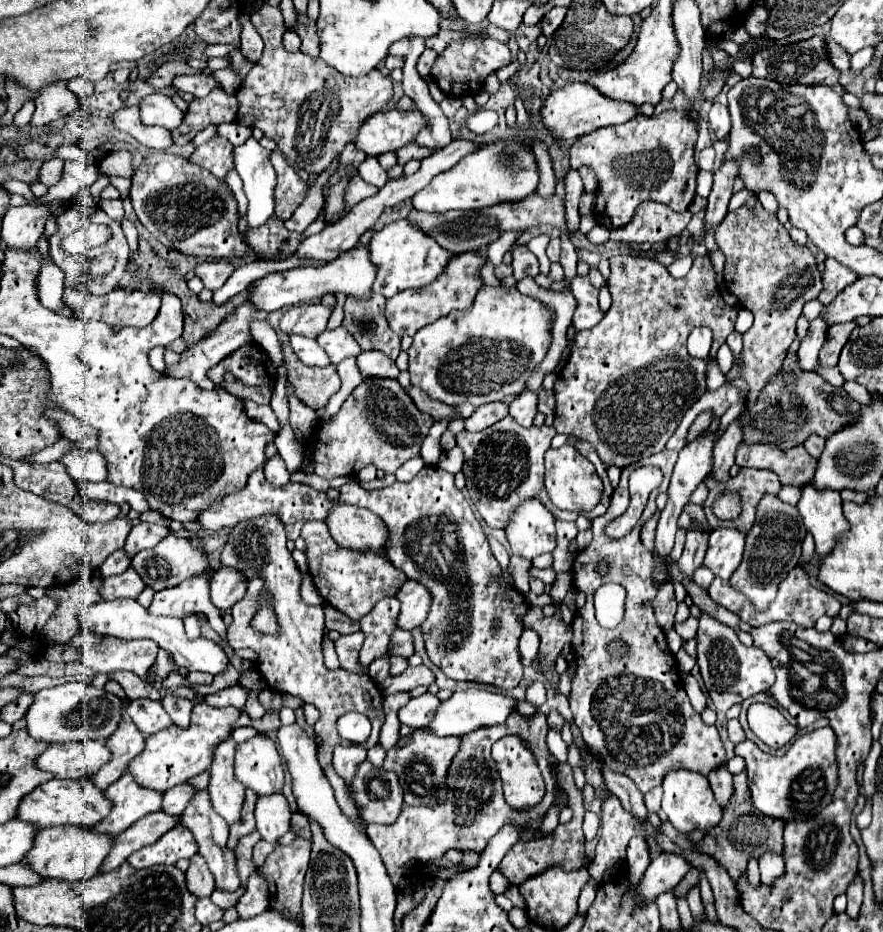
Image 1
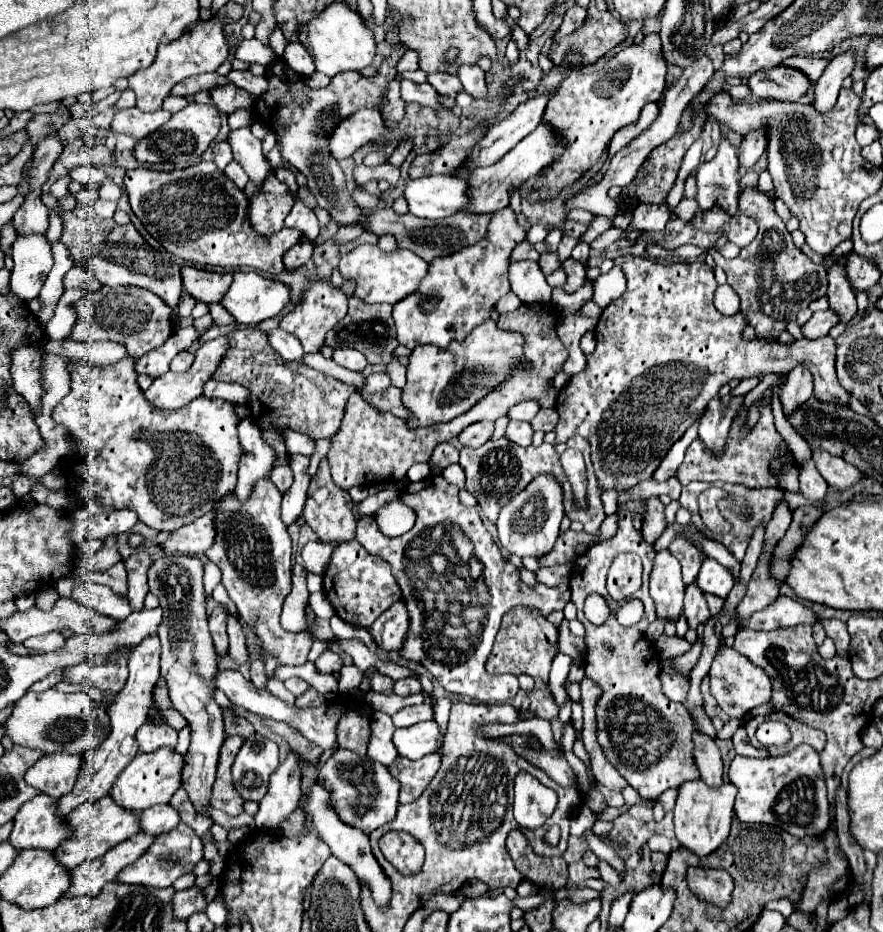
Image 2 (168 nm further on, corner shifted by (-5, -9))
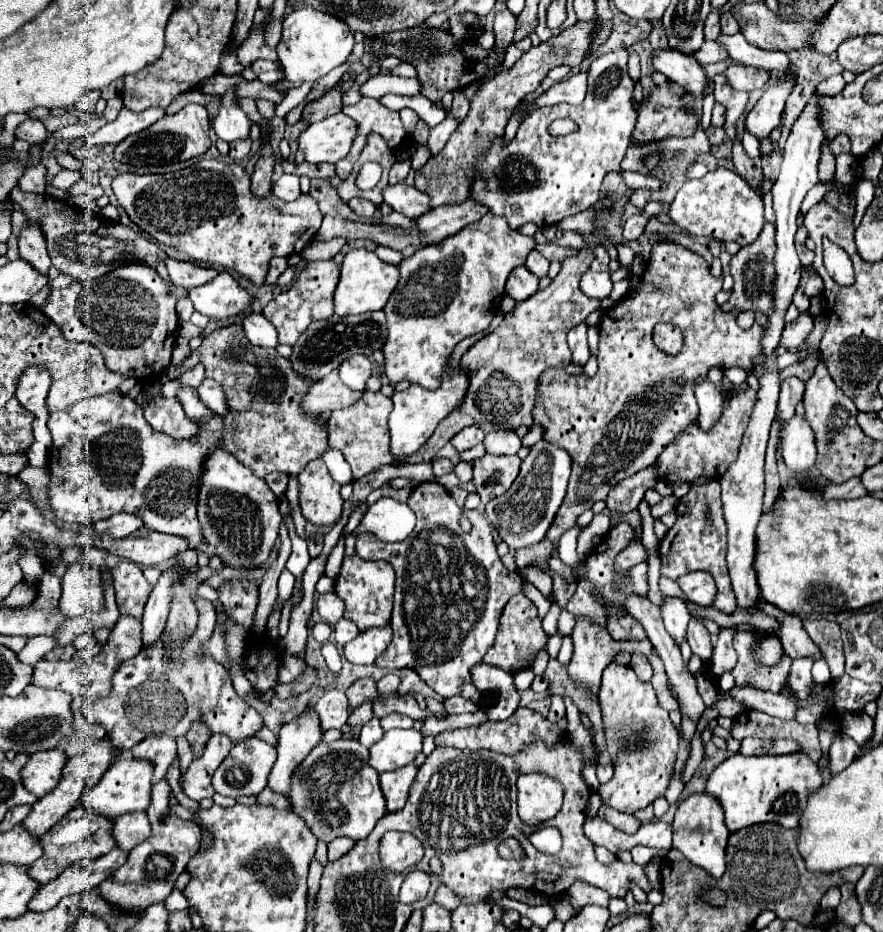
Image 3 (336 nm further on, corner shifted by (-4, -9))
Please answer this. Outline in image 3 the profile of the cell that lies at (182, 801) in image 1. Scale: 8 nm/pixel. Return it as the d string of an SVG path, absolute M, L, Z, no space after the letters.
M144 810L130 812L130 814L116 818L114 828L112 828L112 834L118 842L118 848L128 850L128 852L134 846L138 846L140 842L144 842L146 838L150 838L150 832L152 832L152 826L150 826L150 820Z

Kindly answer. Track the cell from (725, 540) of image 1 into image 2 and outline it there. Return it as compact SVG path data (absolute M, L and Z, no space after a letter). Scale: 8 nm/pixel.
M707 558L703 562L697 578L695 578L695 584L705 594L713 594L713 596L719 596L719 598L727 598L727 594L733 588L733 576L717 560Z

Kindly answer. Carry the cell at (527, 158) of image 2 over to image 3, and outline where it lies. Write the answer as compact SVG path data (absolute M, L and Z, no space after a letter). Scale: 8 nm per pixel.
M474 198L458 204L442 204L438 208L432 208L422 214L422 218L416 218L418 228L424 232L422 244L438 244L444 238L460 232L464 226L478 222L478 218L486 216L488 212L488 206L480 204Z

